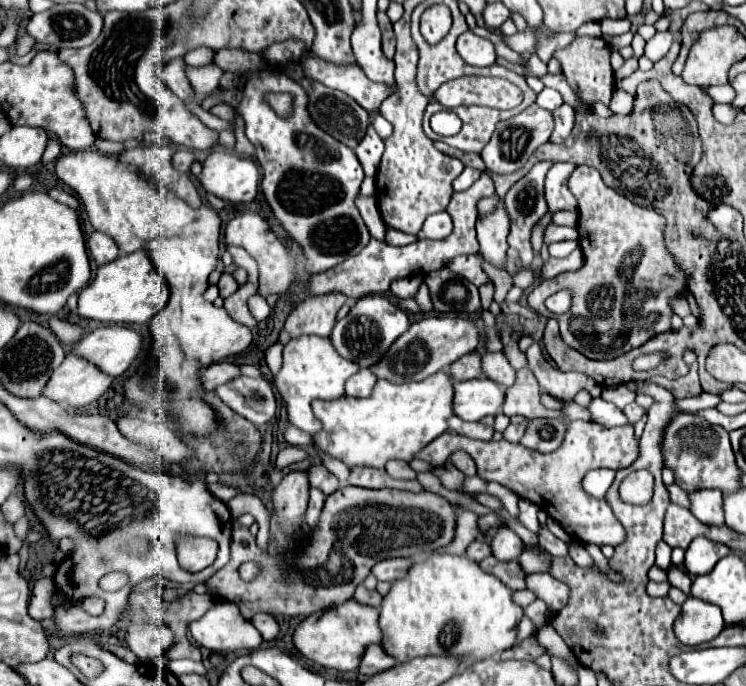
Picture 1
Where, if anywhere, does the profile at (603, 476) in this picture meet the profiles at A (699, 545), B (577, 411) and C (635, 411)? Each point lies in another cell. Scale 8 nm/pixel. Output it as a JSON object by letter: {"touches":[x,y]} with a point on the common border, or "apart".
{"A":"apart","B":"apart","C":"apart"}

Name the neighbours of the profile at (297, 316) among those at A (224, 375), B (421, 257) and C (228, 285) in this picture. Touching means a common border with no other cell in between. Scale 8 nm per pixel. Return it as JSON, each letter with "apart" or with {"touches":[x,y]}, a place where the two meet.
{"A":"apart","B":{"touches":[332,292]},"C":"apart"}

